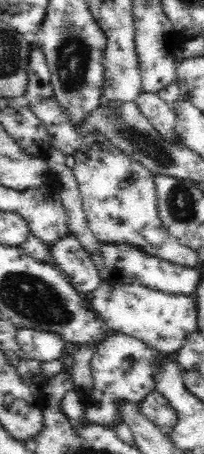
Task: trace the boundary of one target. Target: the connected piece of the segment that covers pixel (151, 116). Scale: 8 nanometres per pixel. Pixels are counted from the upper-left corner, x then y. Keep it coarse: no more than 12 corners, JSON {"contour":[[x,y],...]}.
{"contour":[[142,92],[135,104],[166,138],[179,142],[173,105],[152,92]]}

